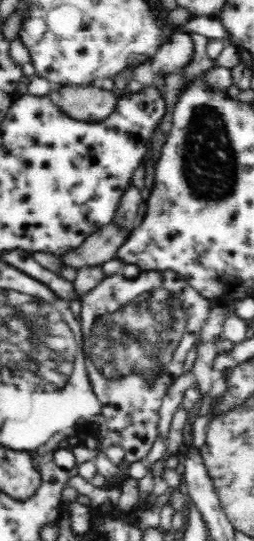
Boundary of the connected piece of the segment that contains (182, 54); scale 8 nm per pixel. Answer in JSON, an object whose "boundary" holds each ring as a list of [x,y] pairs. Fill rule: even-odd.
{"boundary":[[[175,32],[172,41],[161,46],[151,61],[154,73],[172,74],[186,65],[194,53],[192,35],[183,32]]]}

